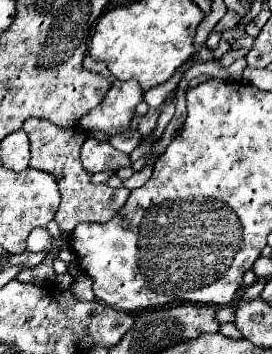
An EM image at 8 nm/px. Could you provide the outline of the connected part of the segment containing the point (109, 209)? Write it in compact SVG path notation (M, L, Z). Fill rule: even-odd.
M28 119L22 129L28 133L28 139L30 139L30 151L32 151L30 167L48 171L56 177L56 183L58 183L58 189L62 195L62 203L60 203L60 209L58 209L54 221L58 223L62 233L70 235L74 231L74 227L80 223L86 223L86 221L104 223L104 221L110 221L114 215L118 215L118 211L120 211L120 207L124 207L130 191L126 187L110 189L106 185L94 185L94 183L90 183L90 175L82 169L80 147L90 137L90 133L86 133L80 127L62 129L44 119Z

